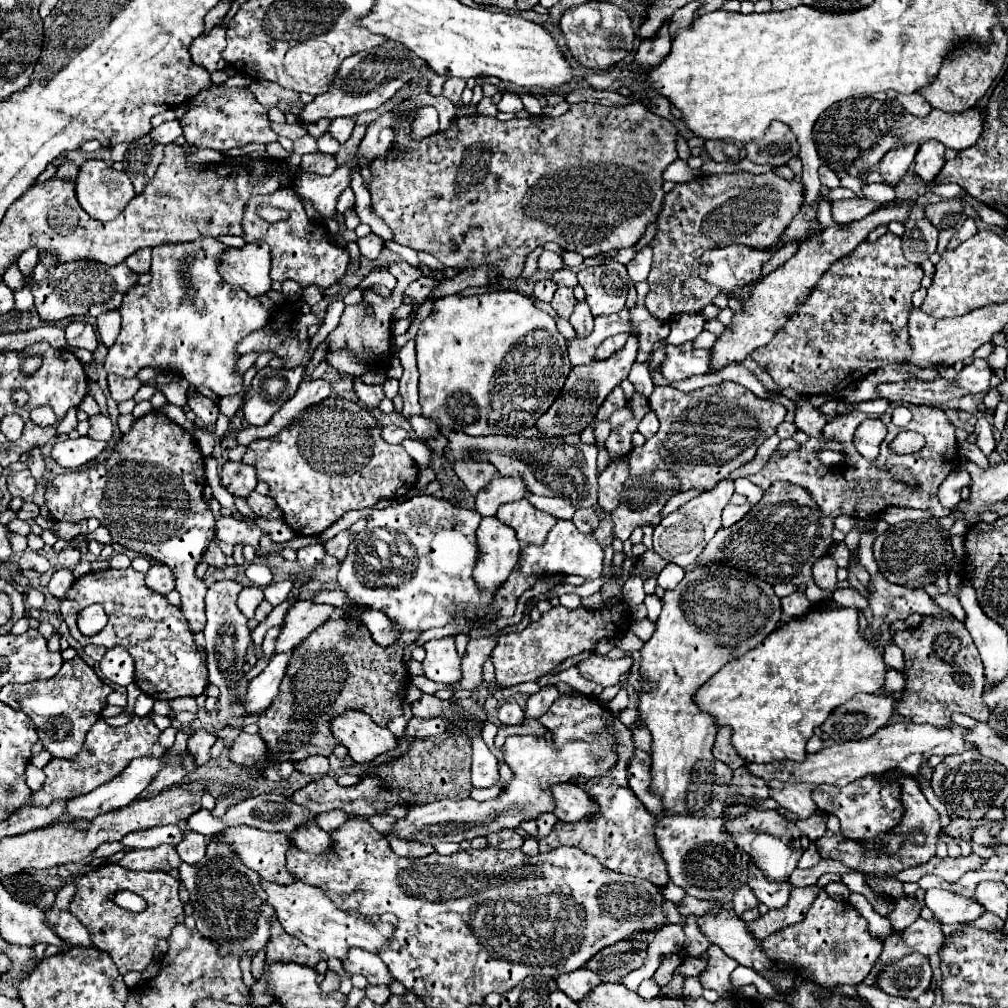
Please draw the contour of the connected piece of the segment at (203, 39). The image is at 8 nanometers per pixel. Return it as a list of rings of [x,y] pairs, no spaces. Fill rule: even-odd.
[[[220,23],[210,33],[194,39],[194,43],[190,45],[190,55],[196,65],[204,67],[208,73],[214,73],[226,67],[226,61],[220,57],[224,47],[226,47],[226,31]]]

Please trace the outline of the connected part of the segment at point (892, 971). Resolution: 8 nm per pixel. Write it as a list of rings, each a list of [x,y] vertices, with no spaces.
[[[910,953],[886,967],[886,971],[878,979],[878,987],[888,995],[918,999],[924,991],[930,989],[930,981],[932,969],[928,957]]]

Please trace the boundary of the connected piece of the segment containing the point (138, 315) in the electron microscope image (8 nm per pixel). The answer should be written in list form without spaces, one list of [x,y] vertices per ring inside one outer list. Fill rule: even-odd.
[[[202,237],[190,243],[178,245],[160,245],[152,249],[152,281],[144,287],[136,285],[124,293],[120,313],[122,313],[122,331],[116,343],[110,347],[108,357],[104,361],[106,373],[116,373],[122,377],[134,377],[138,369],[148,367],[170,367],[176,375],[184,377],[194,387],[212,389],[216,395],[238,395],[242,391],[244,379],[236,371],[236,363],[240,355],[236,353],[236,345],[250,335],[266,327],[270,321],[268,311],[260,305],[258,299],[246,295],[242,289],[232,289],[218,273],[220,257],[228,251],[224,243],[216,237]]]

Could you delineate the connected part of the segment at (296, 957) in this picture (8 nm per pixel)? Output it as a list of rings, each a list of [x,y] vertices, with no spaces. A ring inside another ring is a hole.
[[[272,923],[272,937],[266,947],[266,965],[274,963],[302,963],[314,967],[320,961],[320,953],[308,949],[298,937],[288,935],[280,923]]]

